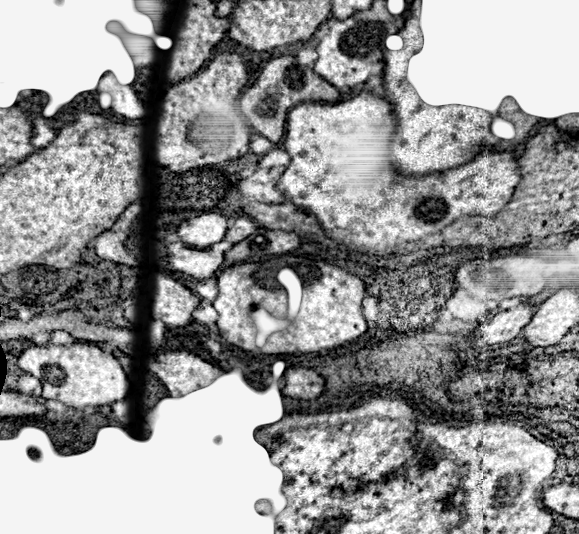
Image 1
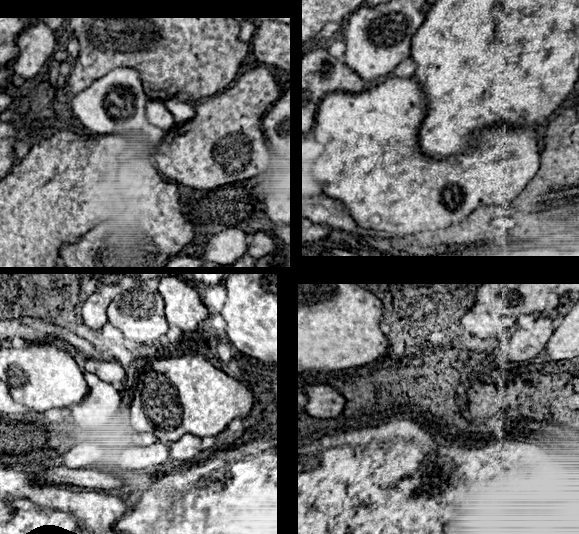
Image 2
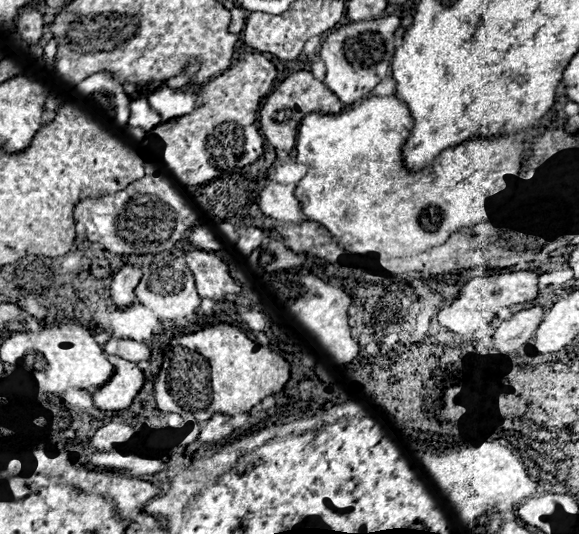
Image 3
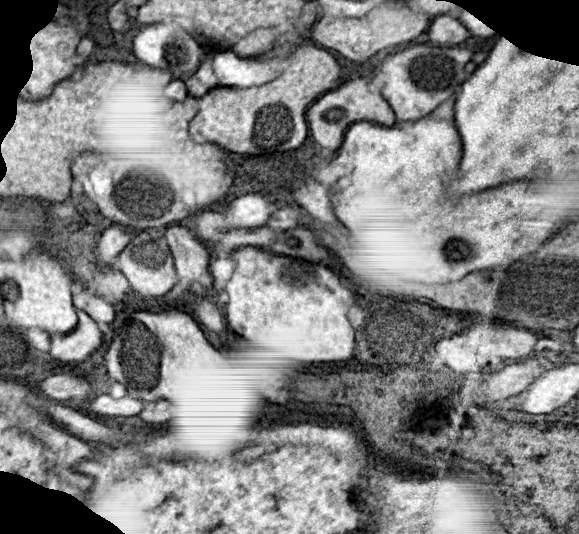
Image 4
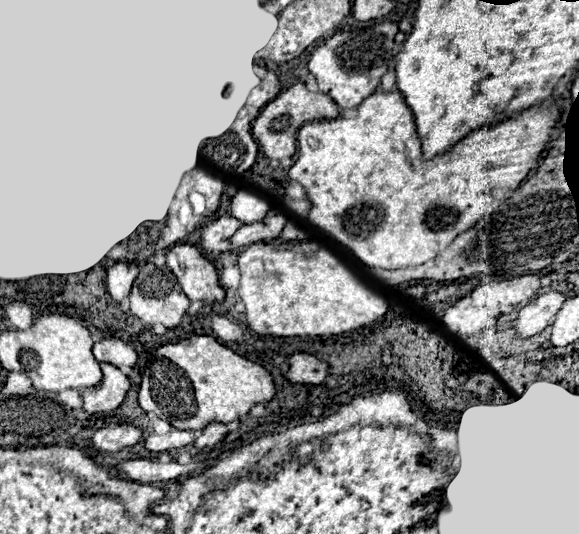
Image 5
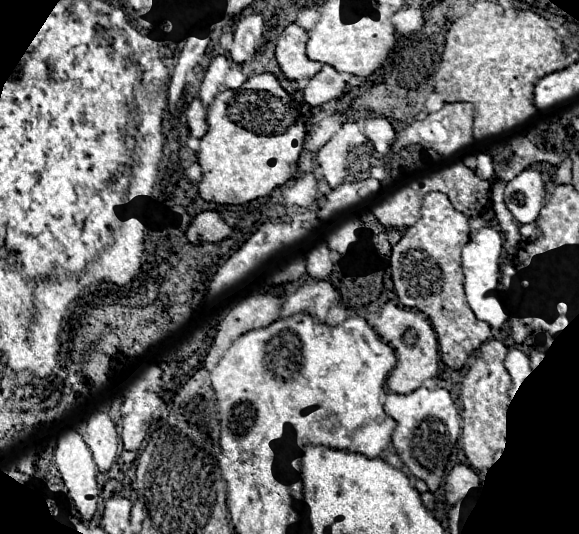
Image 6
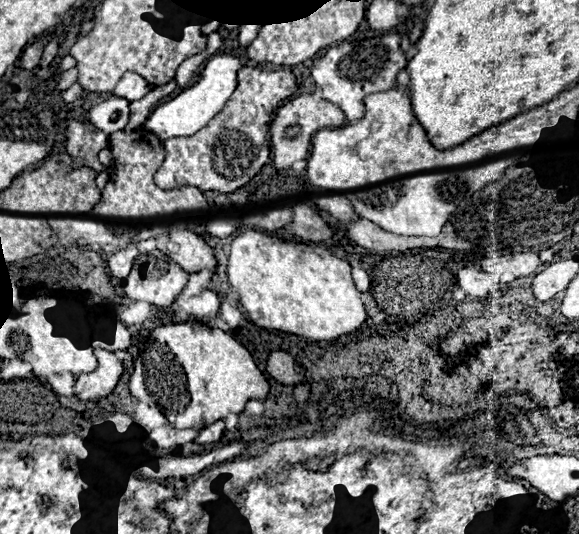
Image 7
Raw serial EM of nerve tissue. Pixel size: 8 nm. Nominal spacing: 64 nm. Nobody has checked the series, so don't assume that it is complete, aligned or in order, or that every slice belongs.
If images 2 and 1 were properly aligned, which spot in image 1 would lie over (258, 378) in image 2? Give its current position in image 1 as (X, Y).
(250, 369)

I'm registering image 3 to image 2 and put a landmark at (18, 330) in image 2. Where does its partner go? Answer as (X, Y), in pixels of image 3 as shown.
(40, 314)

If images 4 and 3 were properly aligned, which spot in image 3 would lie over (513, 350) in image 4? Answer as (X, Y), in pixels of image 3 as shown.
(516, 295)

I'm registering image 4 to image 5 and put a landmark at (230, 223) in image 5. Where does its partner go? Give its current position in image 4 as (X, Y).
(232, 220)

